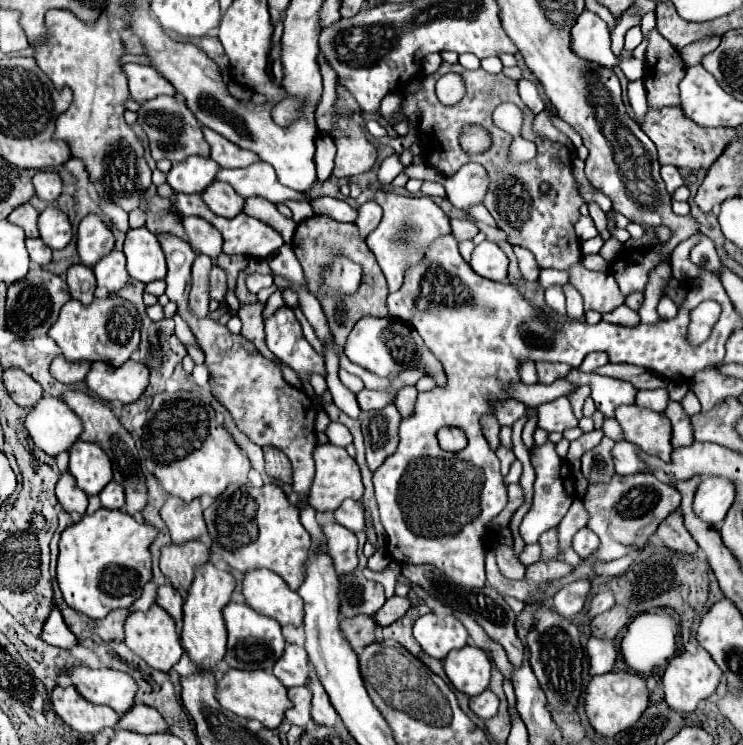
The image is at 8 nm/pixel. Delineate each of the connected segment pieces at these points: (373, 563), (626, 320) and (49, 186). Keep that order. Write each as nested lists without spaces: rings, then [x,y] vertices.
[[[378,548],[370,558],[368,558],[368,568],[370,570],[384,570],[388,564],[390,564],[390,554],[382,548]]]
[[[626,304],[618,306],[618,308],[612,310],[612,312],[606,312],[606,314],[602,316],[602,320],[612,322],[612,324],[620,324],[620,326],[636,326],[636,324],[640,324],[638,312],[630,310]]]
[[[36,172],[34,174],[34,190],[36,190],[36,196],[44,202],[54,202],[60,192],[62,192],[62,180],[56,172]]]

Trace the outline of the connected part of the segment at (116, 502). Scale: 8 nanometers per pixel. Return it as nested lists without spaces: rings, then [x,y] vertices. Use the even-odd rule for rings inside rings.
[[[112,480],[104,488],[104,492],[100,492],[100,502],[102,502],[102,508],[108,508],[108,510],[124,508],[124,488]]]

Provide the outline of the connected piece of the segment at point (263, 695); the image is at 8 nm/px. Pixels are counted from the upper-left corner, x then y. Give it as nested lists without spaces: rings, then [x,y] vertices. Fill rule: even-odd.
[[[228,670],[222,680],[218,680],[216,684],[216,700],[222,704],[222,708],[232,710],[234,714],[242,716],[242,718],[250,718],[250,720],[258,720],[262,722],[266,728],[278,728],[280,722],[284,720],[284,712],[292,706],[288,702],[286,696],[286,688],[282,686],[282,682],[266,672],[266,670]]]

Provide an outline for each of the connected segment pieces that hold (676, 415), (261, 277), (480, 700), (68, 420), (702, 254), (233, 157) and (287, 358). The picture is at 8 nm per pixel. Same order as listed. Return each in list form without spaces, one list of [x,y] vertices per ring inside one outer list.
[[[670,402],[666,412],[664,412],[670,422],[672,422],[672,446],[674,448],[680,448],[680,446],[688,446],[694,442],[694,436],[692,436],[692,422],[690,422],[690,416],[684,414],[680,402]]]
[[[248,274],[246,284],[252,294],[258,294],[262,288],[272,286],[272,274]]]
[[[484,690],[482,694],[470,698],[470,710],[478,718],[488,720],[488,718],[496,716],[496,712],[498,712],[498,696],[492,690]]]
[[[52,396],[42,398],[28,410],[24,426],[34,444],[50,456],[70,450],[82,432],[82,420],[68,408],[68,404]]]
[[[698,232],[698,236],[700,236],[700,242],[690,250],[690,260],[706,272],[712,272],[712,274],[720,272],[722,264],[720,264],[720,258],[718,258],[716,250],[714,250],[712,240],[708,236],[700,234],[700,232]]]
[[[202,128],[206,142],[212,148],[210,158],[216,160],[222,168],[244,168],[250,166],[252,162],[258,160],[258,156],[250,150],[242,150],[236,144],[232,144],[230,140],[226,140],[224,136],[220,136],[218,132],[210,130],[210,128]]]
[[[282,306],[266,320],[266,344],[268,348],[290,366],[302,382],[308,386],[308,374],[318,372],[326,376],[324,358],[304,340],[300,322],[296,320],[292,308]]]

